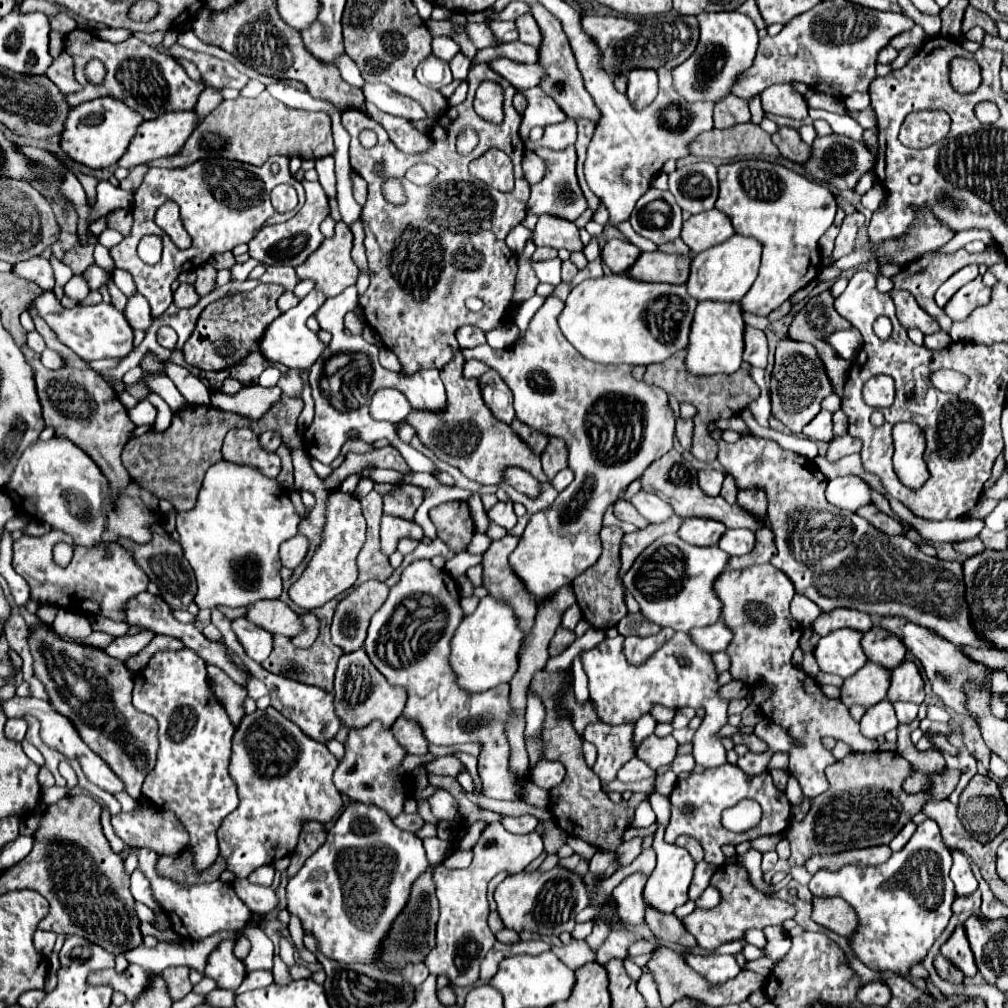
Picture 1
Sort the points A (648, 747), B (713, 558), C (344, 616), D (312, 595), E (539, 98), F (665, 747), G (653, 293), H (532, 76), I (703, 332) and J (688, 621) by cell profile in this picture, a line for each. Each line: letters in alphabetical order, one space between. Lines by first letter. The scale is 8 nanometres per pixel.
A F
B J
C
D
E
G
H
I

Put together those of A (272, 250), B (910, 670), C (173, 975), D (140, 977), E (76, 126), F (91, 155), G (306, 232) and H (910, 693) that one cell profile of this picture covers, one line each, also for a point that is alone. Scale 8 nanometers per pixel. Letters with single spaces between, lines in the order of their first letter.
A G
B H
C
D
E F

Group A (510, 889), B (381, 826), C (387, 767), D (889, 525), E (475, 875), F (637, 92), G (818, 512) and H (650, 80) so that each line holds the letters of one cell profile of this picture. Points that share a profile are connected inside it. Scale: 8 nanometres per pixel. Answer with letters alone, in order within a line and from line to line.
A
B
C
D
E
F H
G

